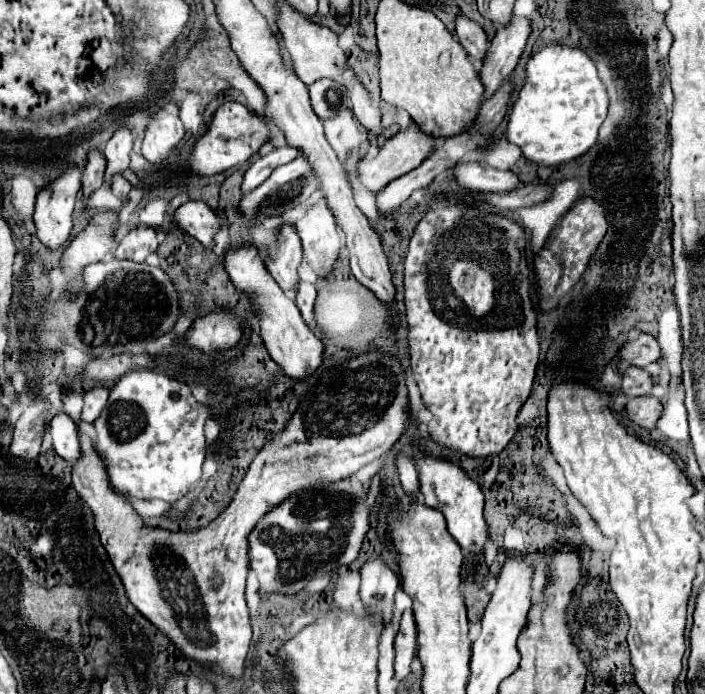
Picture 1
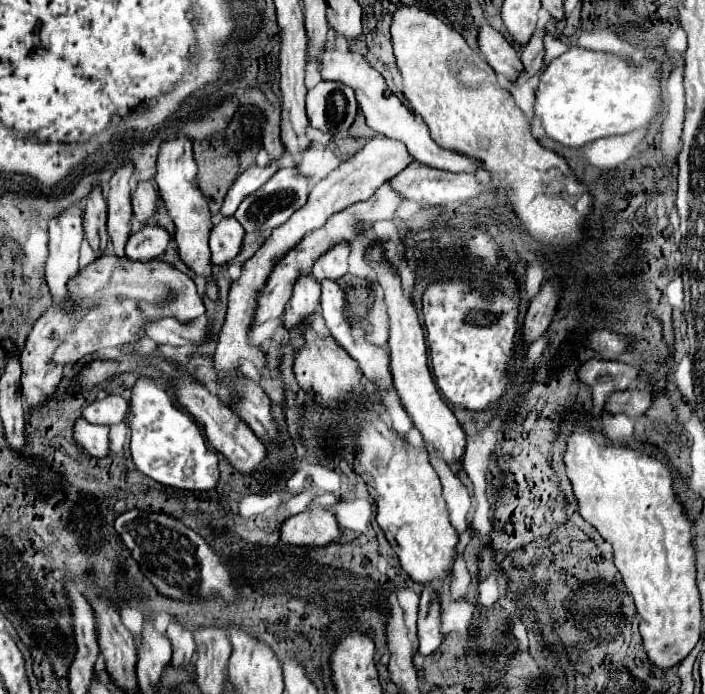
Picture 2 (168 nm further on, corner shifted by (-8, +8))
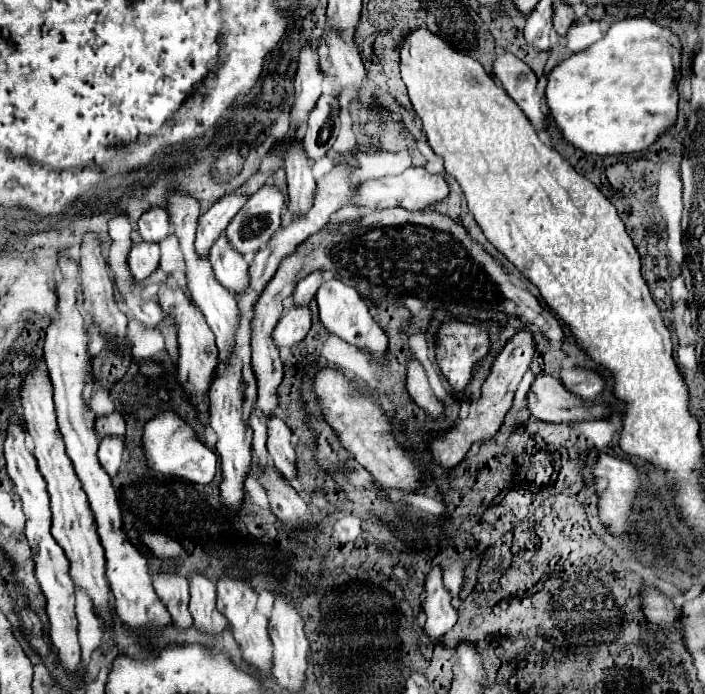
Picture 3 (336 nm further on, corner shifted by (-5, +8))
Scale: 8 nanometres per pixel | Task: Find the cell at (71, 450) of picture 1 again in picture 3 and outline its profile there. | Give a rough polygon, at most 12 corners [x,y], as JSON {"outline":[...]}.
{"outline":[[104,437],[98,449],[100,465],[118,473],[122,465],[124,441]]}

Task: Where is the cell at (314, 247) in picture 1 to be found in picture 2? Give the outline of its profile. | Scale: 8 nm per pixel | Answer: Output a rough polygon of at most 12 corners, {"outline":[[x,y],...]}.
{"outline":[[335,245],[311,267],[317,281],[347,273],[349,245]]}

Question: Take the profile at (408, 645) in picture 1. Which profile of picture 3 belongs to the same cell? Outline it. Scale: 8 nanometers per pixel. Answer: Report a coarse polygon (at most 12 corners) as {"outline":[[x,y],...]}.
{"outline":[[438,565],[428,573],[422,607],[426,635],[444,637],[458,619]]}

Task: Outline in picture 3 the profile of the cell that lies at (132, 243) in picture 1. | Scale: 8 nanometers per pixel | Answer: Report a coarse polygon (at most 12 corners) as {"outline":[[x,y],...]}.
{"outline":[[136,243],[128,255],[134,281],[150,277],[160,261],[160,247]]}

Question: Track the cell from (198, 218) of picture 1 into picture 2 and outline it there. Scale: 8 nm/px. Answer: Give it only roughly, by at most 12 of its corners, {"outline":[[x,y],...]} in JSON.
{"outline":[[223,217],[209,237],[211,261],[231,261],[245,231],[235,217]]}

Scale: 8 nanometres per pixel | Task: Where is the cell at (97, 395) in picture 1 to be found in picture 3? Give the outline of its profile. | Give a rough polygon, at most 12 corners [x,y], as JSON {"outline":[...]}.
{"outline":[[120,411],[98,417],[96,435],[122,437],[126,423]]}

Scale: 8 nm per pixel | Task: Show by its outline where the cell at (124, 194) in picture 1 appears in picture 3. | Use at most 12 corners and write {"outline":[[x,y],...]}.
{"outline":[[158,207],[138,219],[142,239],[160,243],[172,235],[168,213]]}

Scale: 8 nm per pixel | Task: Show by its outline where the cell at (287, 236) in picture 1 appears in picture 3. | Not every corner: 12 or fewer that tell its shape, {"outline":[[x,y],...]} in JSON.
{"outline":[[284,307],[272,339],[292,349],[310,331],[310,309]]}

